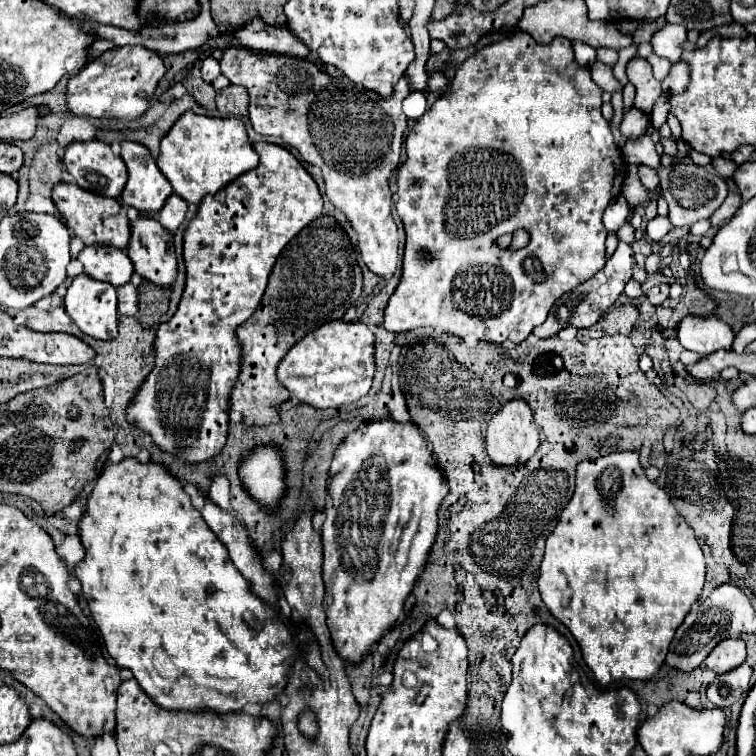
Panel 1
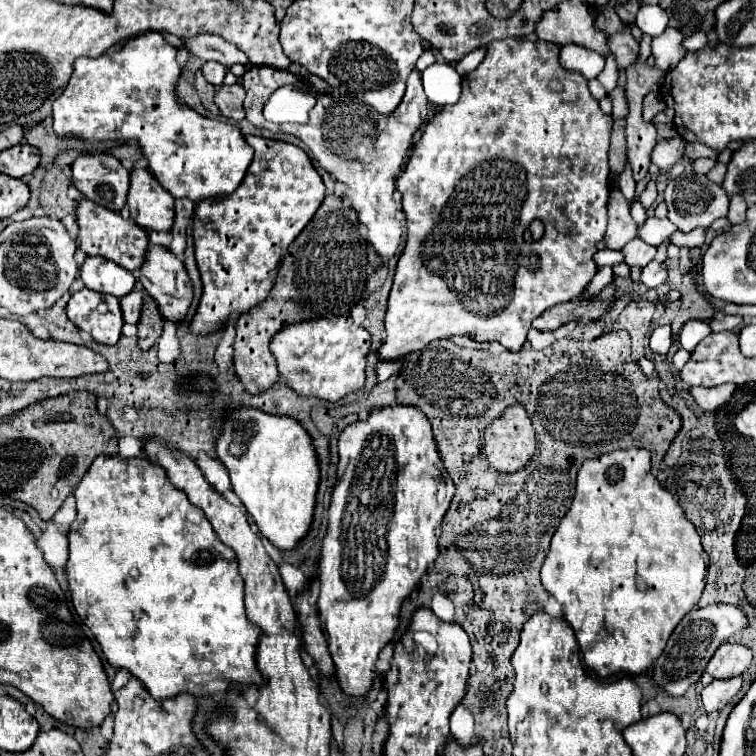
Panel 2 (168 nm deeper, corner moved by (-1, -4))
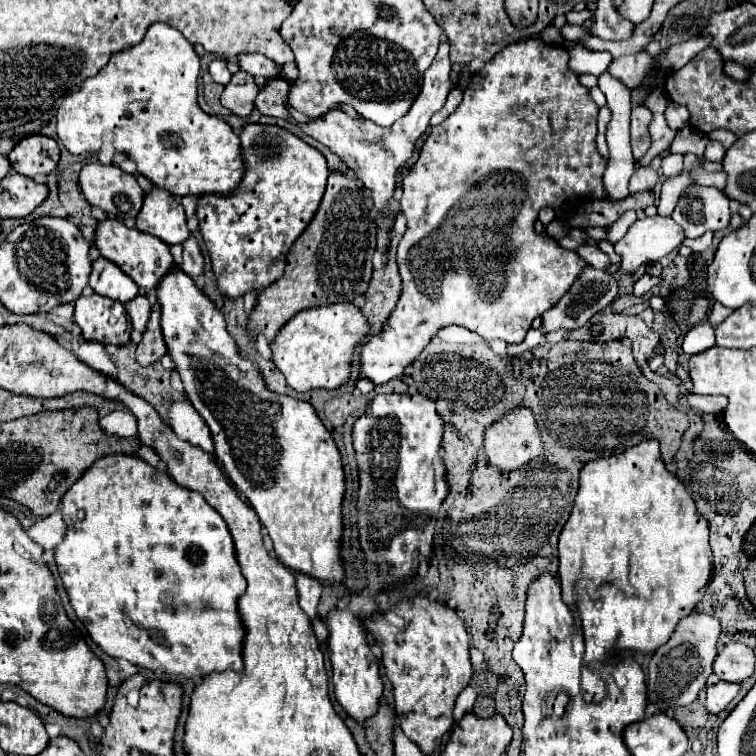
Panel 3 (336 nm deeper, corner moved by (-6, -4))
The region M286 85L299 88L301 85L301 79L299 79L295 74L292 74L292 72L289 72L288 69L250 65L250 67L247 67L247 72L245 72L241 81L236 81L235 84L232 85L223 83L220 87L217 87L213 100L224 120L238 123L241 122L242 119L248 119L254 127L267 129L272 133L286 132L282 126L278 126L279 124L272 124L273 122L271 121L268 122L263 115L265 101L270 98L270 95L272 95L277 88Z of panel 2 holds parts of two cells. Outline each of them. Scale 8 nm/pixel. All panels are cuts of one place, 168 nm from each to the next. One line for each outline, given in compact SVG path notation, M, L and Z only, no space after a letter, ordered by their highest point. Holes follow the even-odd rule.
M250 65L241 79L246 97L243 103L245 119L254 127L274 132L286 132L279 124L268 122L263 115L265 101L279 87L289 85L299 88L301 79L288 69L271 68L269 66Z
M236 81L232 85L223 83L220 87L217 87L213 100L224 120L238 123L242 119L245 119L243 107L245 97L246 92L244 86L242 86L241 81Z

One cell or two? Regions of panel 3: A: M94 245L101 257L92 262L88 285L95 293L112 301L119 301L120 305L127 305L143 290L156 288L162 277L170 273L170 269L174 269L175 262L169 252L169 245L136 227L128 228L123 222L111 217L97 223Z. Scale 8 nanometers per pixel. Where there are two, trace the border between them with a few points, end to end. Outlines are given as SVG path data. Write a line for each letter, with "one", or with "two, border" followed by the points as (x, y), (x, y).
A: two, border (101, 257), (110, 259), (115, 263), (141, 291)

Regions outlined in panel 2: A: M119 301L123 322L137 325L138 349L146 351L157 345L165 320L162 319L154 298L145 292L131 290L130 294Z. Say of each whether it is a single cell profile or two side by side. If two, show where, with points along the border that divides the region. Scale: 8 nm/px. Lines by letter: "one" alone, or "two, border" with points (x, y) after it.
A: two, border (146, 294), (142, 302), (137, 324)

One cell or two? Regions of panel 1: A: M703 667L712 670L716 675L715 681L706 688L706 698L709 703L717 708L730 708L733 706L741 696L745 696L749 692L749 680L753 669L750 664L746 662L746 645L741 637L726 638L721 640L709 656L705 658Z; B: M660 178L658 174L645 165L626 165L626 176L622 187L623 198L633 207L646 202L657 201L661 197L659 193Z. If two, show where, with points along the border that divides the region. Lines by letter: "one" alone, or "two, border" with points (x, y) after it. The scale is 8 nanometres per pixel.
A: two, border (745, 661), (733, 669), (717, 675)
B: two, border (638, 165), (637, 175), (640, 181), (648, 189), (658, 191)

